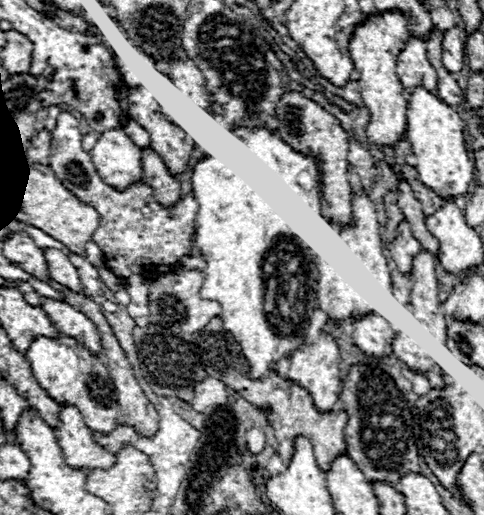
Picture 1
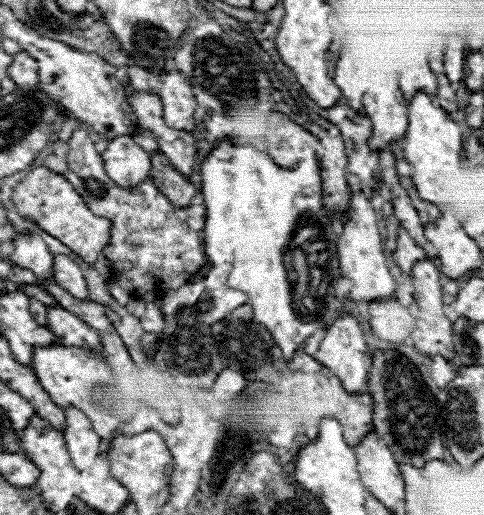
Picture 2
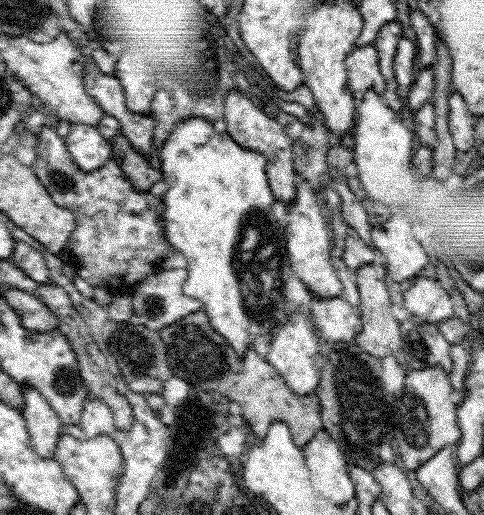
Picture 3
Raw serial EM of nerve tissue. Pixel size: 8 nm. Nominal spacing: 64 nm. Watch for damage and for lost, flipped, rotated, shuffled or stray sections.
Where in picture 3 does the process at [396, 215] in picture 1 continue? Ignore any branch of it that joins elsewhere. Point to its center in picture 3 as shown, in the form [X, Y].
[339, 224]

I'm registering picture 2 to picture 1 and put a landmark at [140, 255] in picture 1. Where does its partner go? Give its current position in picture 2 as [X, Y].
[153, 265]

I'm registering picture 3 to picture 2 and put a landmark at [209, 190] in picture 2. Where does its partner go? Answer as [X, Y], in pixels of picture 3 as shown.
[172, 180]

